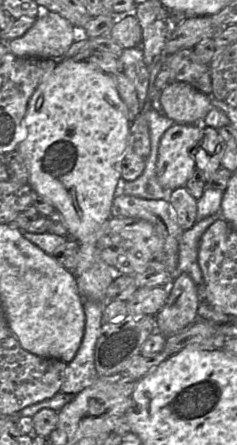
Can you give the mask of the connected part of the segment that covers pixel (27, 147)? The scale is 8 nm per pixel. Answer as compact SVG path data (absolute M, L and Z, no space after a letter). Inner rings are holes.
M61 58L58 60L55 68L47 73L37 89L31 96L27 112L24 117L24 140L19 144L18 151L23 158L23 161L29 172L29 185L40 196L47 199L58 210L64 218L66 227L68 229L68 235L71 239L74 239L79 247L78 252L78 264L74 270L74 276L76 278L77 287L83 300L90 300L105 304L107 302L106 293L107 289L118 274L116 269L106 263L100 254L97 247L98 231L109 220L111 215L111 208L113 200L117 194L119 194L120 186L122 183L120 173L120 159L122 158L125 149L127 147L127 141L130 131L131 122L127 116L127 108L121 99L115 80L113 76L100 70L96 65L88 61L74 61L69 58Z

